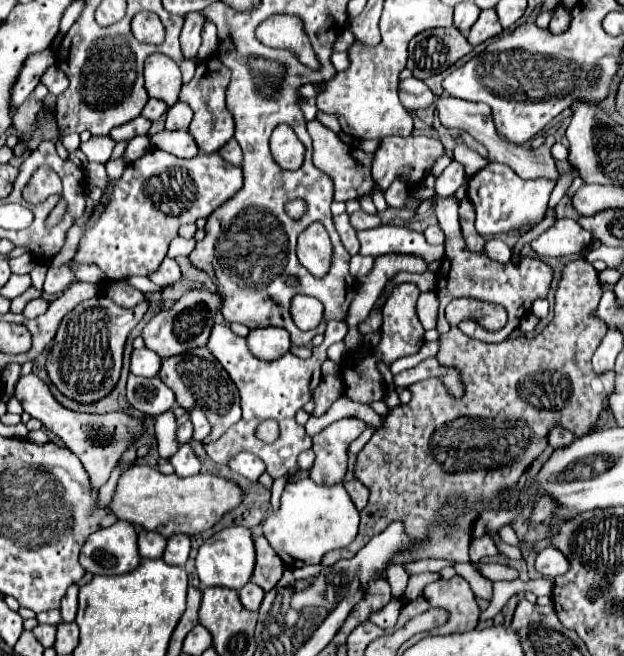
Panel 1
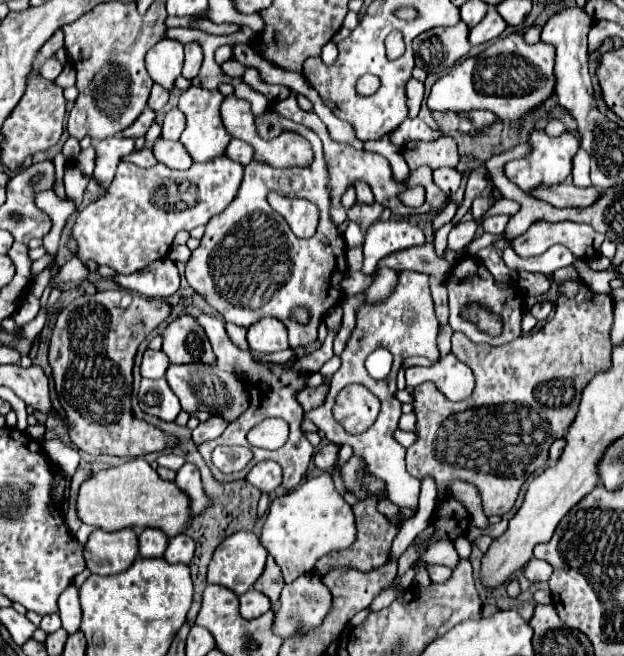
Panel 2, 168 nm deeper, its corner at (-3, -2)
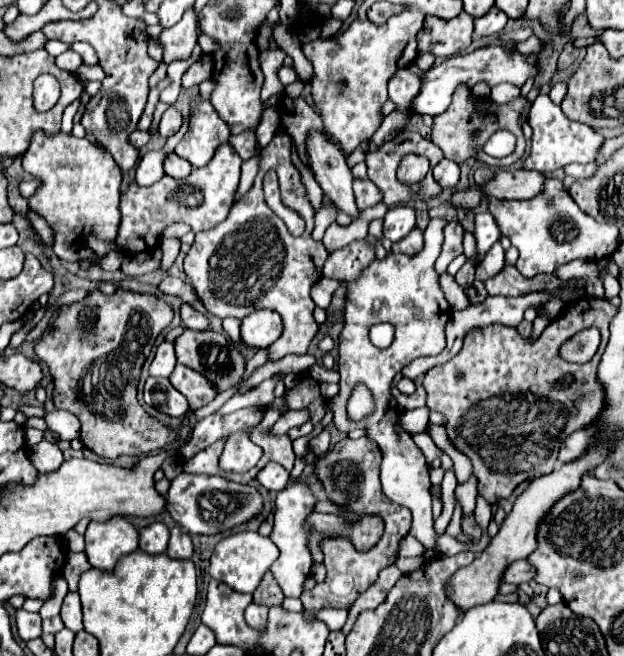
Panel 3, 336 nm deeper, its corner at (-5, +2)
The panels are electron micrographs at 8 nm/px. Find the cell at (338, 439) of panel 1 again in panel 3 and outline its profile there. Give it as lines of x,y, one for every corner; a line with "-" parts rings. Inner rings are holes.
322,430
318,436
314,436
310,442
308,442
308,450
314,452
316,456
322,456
328,452
328,446
330,446
330,432
328,430

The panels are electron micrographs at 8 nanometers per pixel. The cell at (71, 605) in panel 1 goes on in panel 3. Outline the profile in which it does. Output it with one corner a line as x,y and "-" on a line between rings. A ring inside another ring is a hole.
68,592
62,604
62,612
60,618
64,622
64,626
72,632
80,632
82,630
82,606
80,606
80,596
78,592

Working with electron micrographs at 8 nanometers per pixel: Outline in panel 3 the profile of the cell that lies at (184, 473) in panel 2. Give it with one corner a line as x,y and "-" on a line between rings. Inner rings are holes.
180,472
170,482
170,488
166,492
166,510
170,512
172,520
178,522
186,532
200,536
216,536
230,534
234,528
258,518
264,510
264,500
254,486
238,484
222,476

